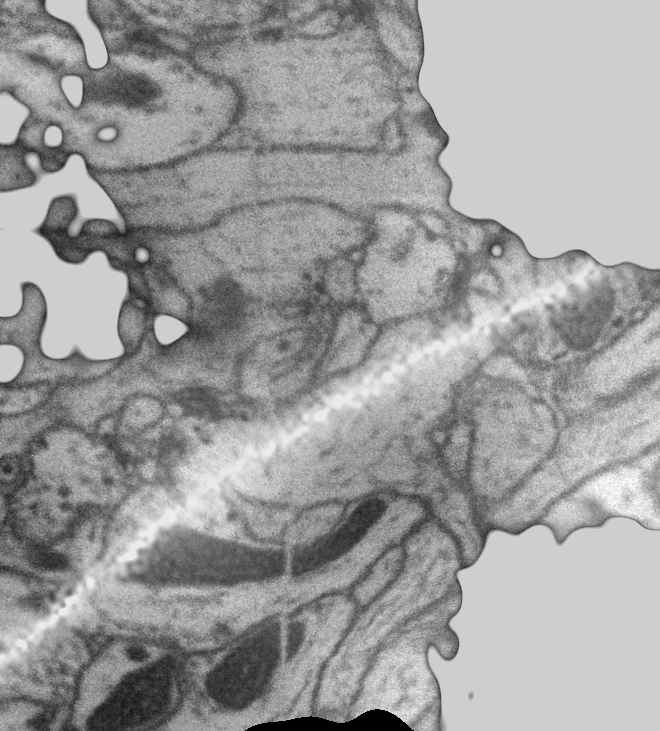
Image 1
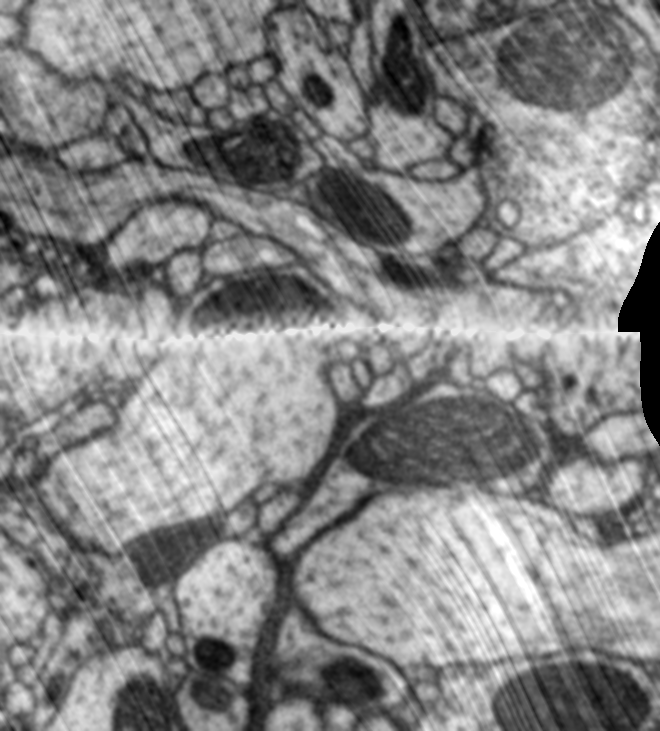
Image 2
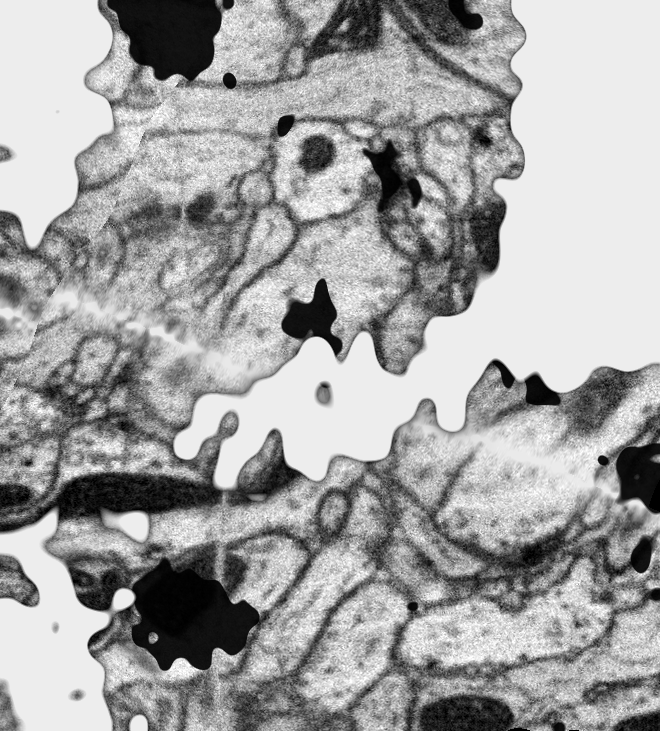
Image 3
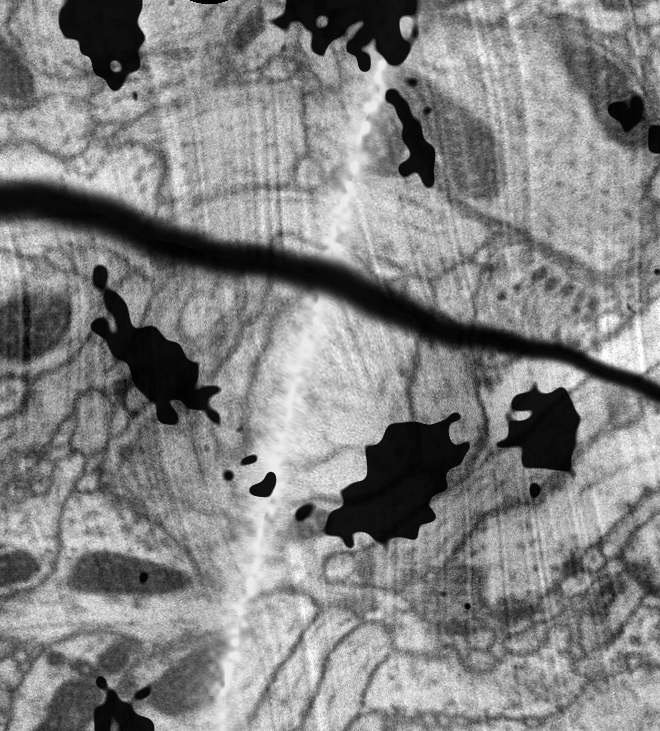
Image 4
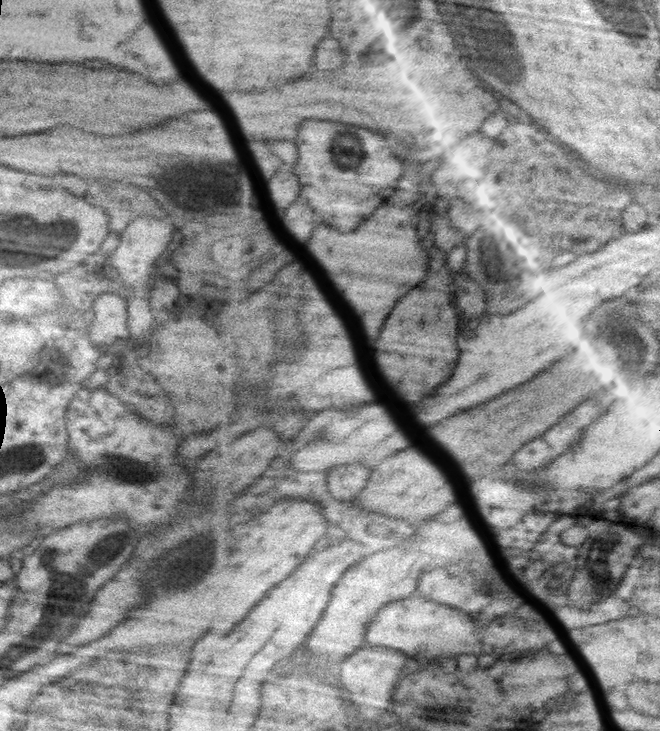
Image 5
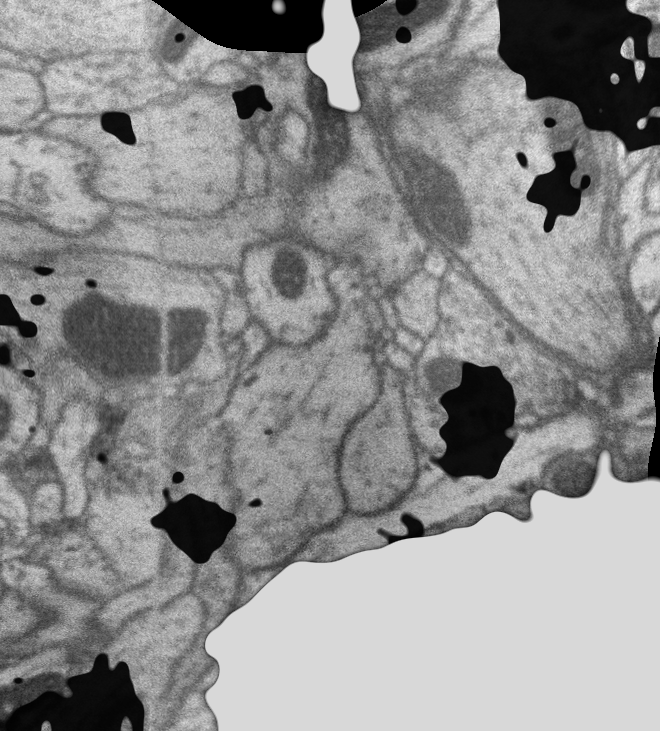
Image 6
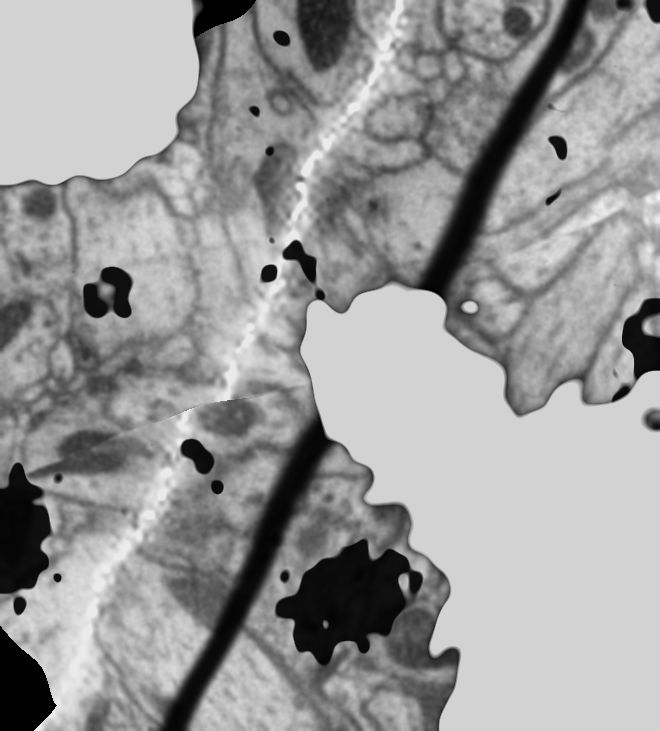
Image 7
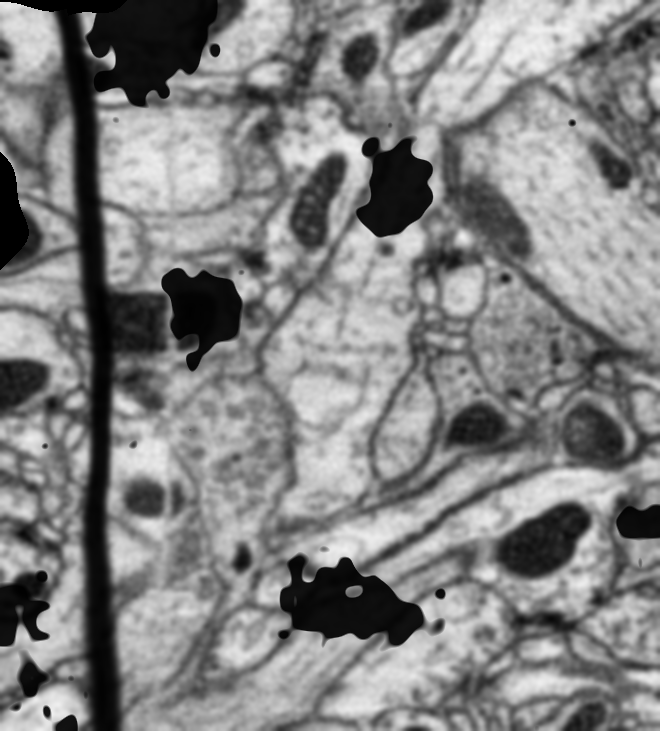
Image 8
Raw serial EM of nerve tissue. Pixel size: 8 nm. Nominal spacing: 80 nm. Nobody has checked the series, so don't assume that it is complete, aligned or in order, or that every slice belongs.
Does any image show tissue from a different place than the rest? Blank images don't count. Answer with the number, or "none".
2

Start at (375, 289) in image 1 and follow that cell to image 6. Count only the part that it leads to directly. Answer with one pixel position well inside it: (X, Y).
(287, 286)

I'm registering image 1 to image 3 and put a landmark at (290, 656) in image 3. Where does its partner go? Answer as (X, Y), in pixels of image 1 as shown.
(347, 695)

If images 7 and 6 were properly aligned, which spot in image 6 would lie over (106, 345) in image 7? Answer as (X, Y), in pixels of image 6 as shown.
(223, 118)

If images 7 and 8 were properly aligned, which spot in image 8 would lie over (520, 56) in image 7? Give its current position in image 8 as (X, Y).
(67, 579)

